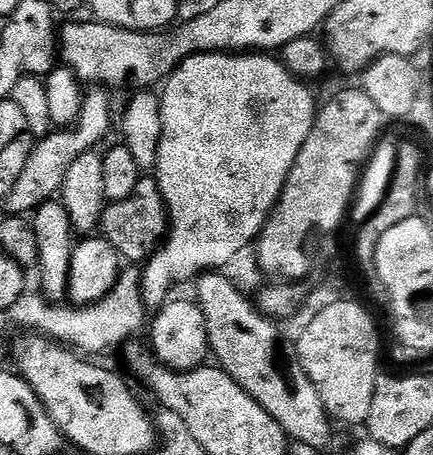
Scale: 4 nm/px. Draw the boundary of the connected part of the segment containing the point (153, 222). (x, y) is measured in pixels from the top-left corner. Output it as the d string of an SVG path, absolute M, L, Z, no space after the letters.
M153 175L142 176L135 191L131 191L127 199L106 204L99 226L100 236L115 249L120 260L125 263L148 262L149 258L161 248L168 231L169 212L159 191L156 176Z

